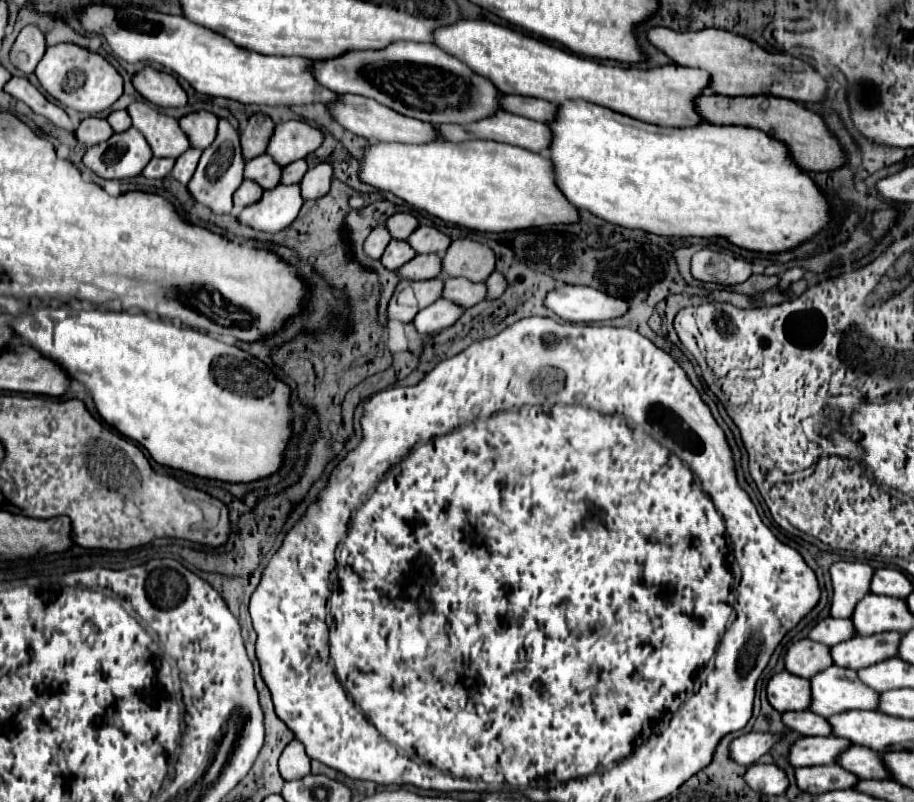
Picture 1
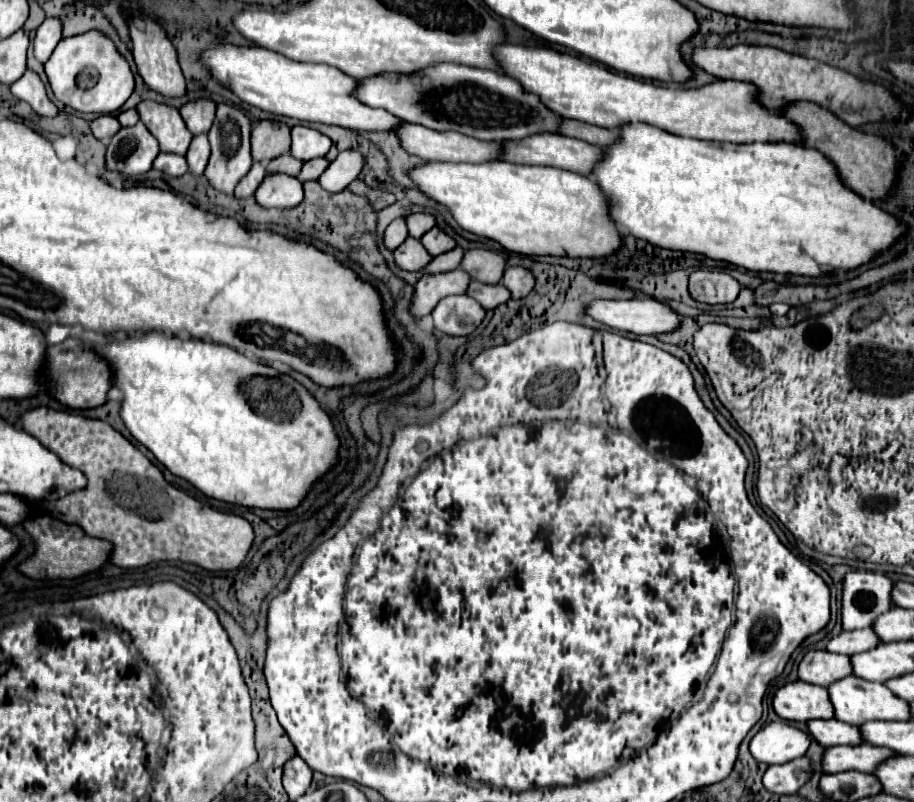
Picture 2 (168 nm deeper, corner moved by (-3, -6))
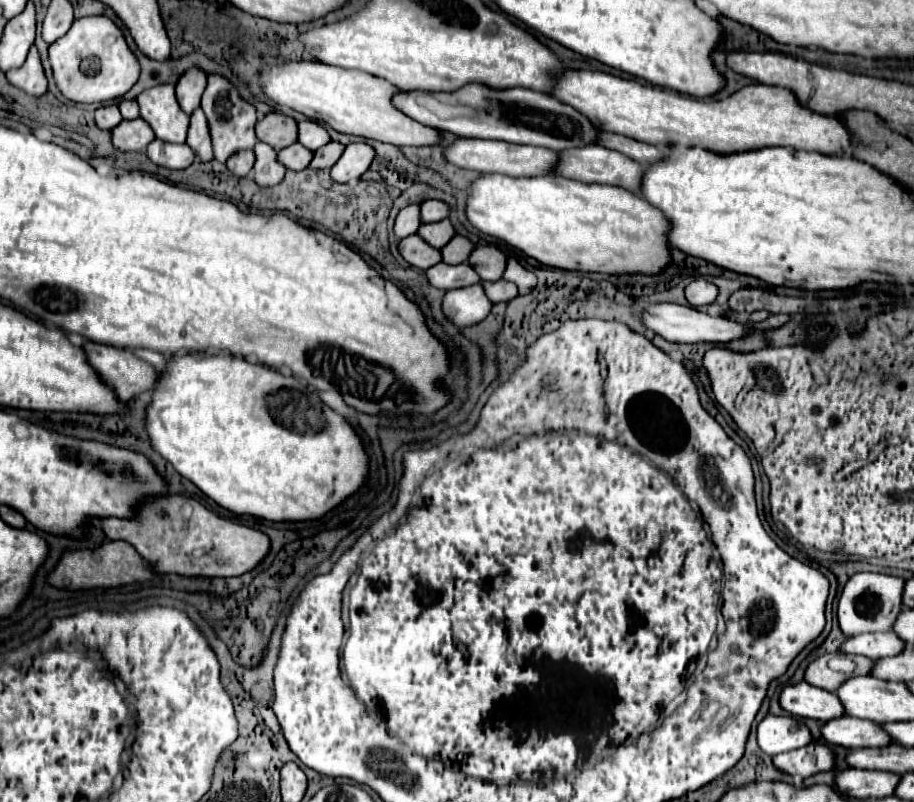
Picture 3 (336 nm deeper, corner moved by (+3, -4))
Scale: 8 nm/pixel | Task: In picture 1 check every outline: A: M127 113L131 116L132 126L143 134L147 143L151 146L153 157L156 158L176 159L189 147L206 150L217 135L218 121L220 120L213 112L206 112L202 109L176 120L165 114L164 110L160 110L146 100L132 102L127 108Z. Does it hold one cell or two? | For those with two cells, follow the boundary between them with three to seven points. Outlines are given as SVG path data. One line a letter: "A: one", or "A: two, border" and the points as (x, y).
A: two, border (178, 120), (179, 127), (186, 136), (190, 146)

